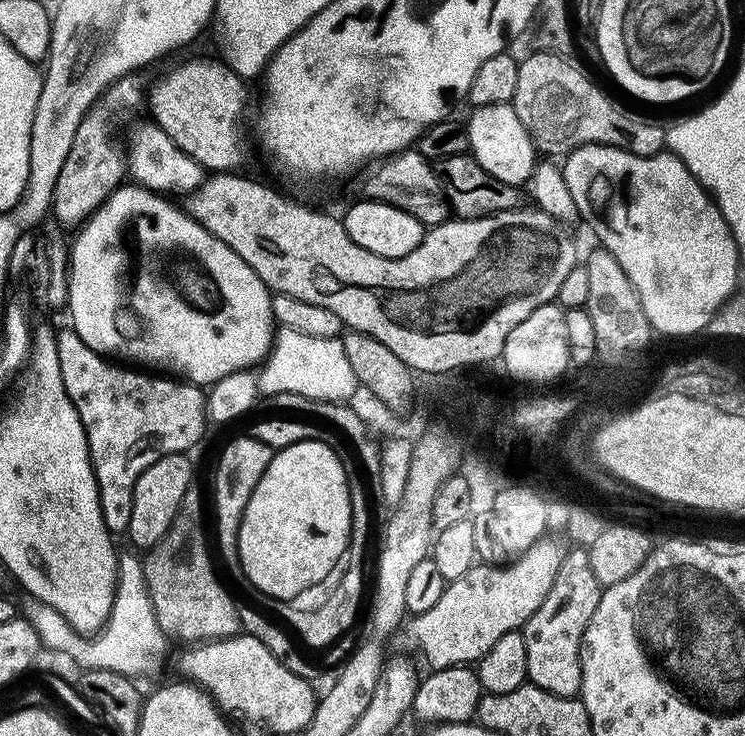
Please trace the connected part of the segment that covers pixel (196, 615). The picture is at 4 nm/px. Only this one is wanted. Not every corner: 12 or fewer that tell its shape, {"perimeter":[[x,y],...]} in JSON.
{"perimeter":[[197,485],[142,558],[159,628],[186,644],[241,631],[212,566]]}

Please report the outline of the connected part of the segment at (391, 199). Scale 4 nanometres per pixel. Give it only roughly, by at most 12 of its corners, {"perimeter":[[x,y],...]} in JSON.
{"perimeter":[[416,150],[369,163],[365,197],[426,226],[449,219],[437,169]]}

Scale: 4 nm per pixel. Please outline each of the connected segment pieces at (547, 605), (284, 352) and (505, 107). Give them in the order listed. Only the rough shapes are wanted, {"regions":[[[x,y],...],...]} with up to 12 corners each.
{"regions":[[[567,551],[522,631],[528,680],[579,697],[580,640],[602,587]],[[279,327],[257,373],[263,397],[349,401],[352,366]],[[511,103],[472,108],[470,155],[527,185],[538,163]]]}

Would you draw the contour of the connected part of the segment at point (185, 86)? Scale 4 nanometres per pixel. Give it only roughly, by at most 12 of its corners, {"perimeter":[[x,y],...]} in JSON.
{"perimeter":[[184,60],[146,92],[154,123],[213,173],[244,160],[245,77]]}

